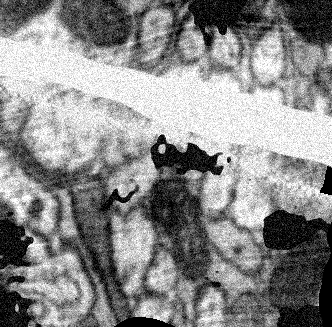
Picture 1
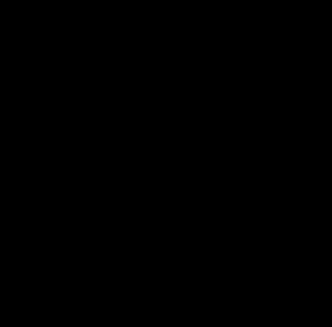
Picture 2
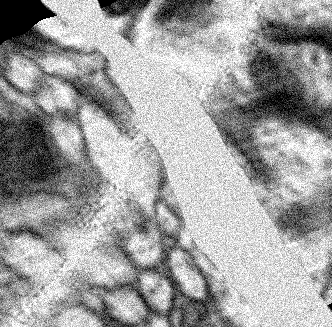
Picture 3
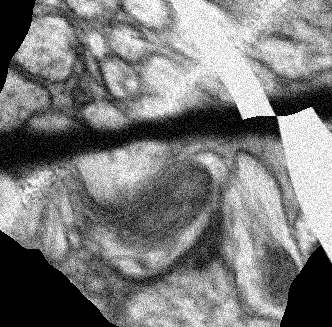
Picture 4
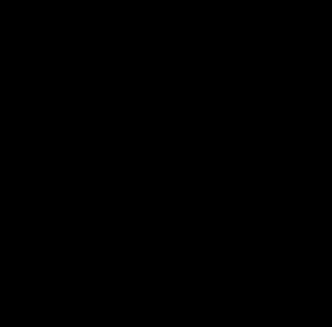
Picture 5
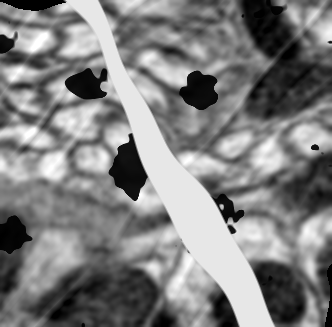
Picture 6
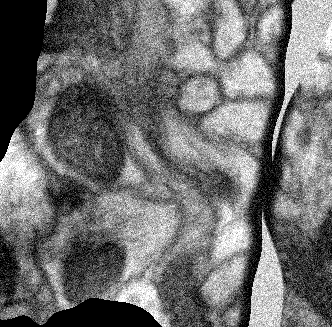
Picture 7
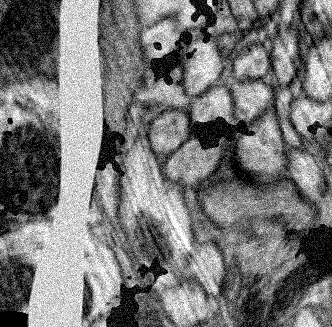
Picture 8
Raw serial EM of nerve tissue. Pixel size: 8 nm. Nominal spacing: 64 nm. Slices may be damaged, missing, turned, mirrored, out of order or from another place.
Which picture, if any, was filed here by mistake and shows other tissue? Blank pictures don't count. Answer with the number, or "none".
none

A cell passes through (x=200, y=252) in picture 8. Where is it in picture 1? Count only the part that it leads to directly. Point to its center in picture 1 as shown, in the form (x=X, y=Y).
(x=161, y=278)

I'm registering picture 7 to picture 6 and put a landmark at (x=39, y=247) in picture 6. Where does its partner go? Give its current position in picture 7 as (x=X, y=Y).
(x=123, y=70)

